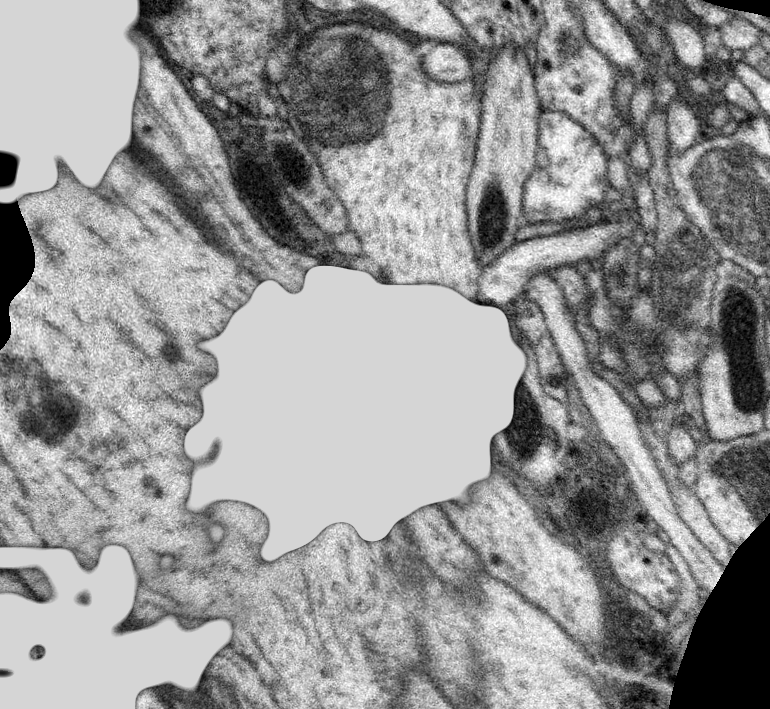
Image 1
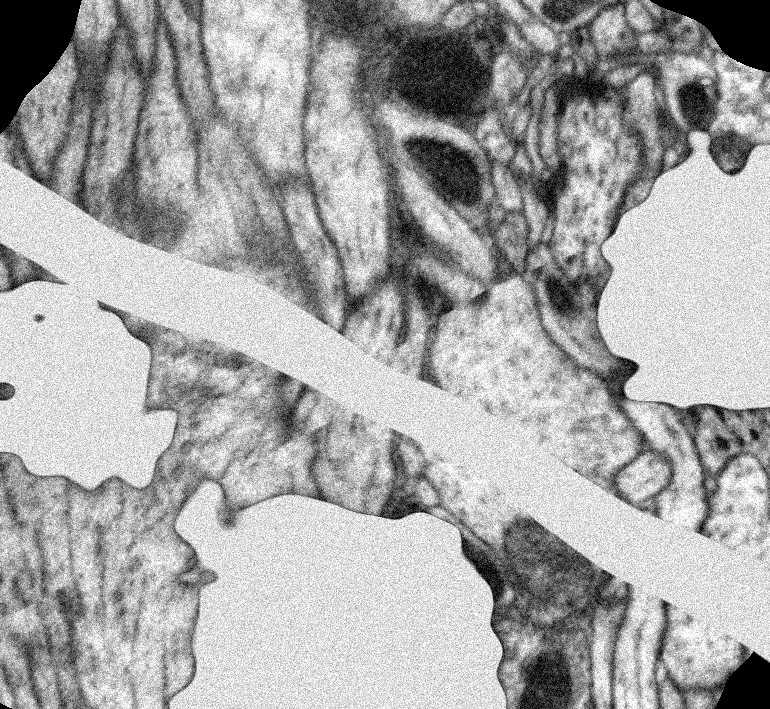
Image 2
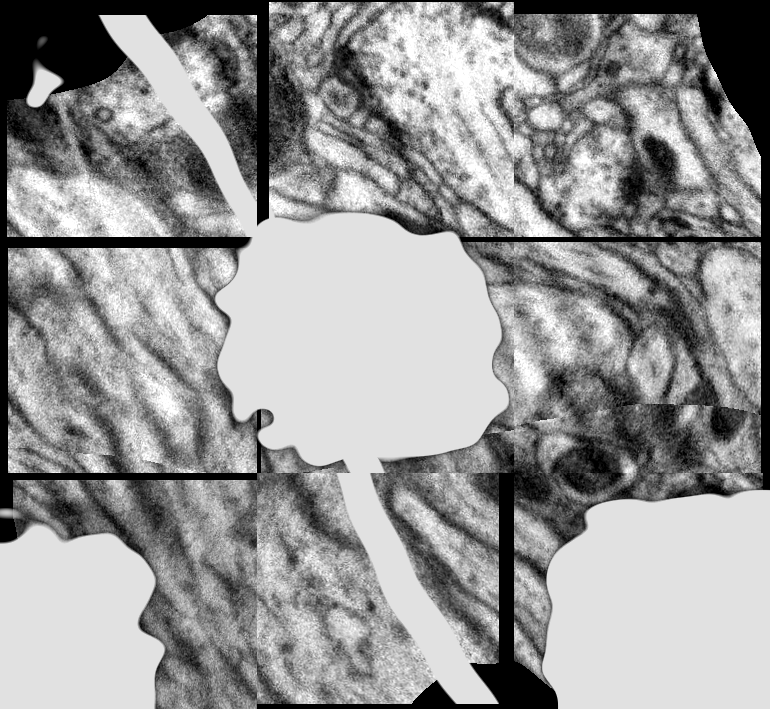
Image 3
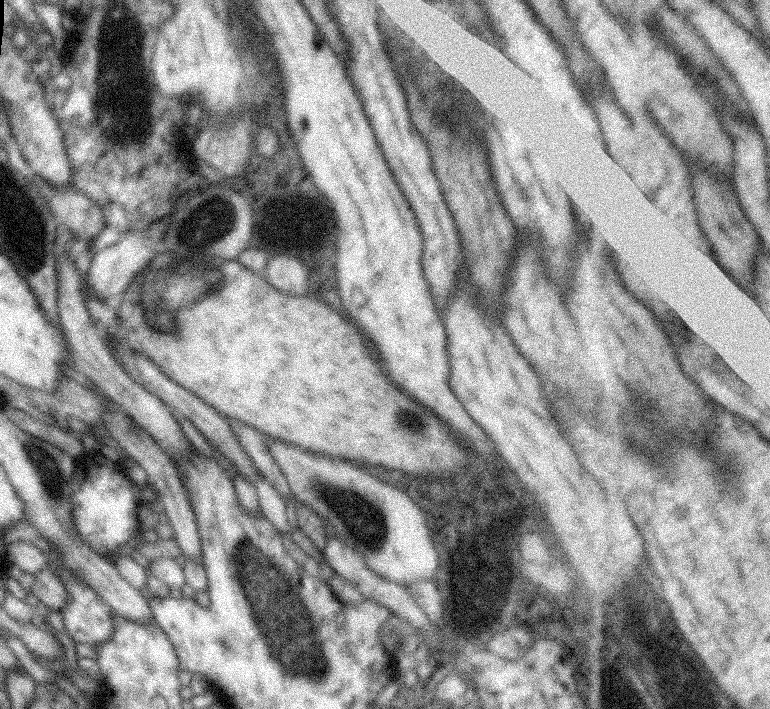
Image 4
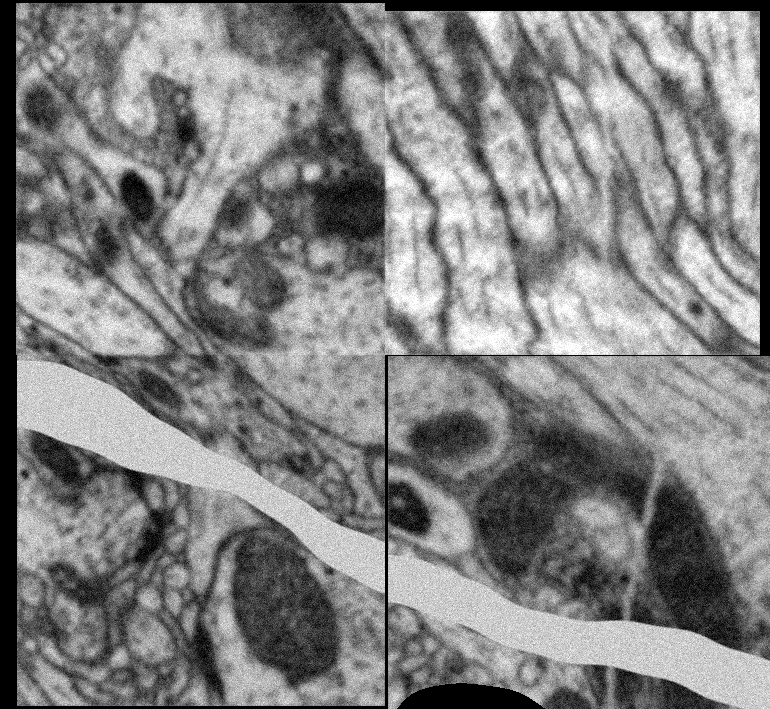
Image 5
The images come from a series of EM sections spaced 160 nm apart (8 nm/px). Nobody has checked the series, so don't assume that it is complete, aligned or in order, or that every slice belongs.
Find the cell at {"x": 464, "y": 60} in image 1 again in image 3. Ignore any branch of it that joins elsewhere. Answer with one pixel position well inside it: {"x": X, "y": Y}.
{"x": 651, "y": 363}

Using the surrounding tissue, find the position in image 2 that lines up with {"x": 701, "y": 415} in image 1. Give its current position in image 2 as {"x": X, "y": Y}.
{"x": 594, "y": 65}

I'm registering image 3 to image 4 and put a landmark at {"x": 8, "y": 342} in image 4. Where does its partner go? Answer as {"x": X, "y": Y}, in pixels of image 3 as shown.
{"x": 723, "y": 285}

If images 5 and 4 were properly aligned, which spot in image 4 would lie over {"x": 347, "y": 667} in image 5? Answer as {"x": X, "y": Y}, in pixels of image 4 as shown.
{"x": 346, "y": 698}

